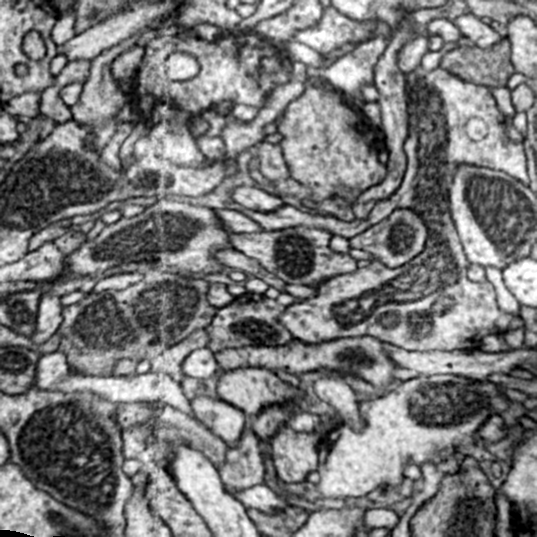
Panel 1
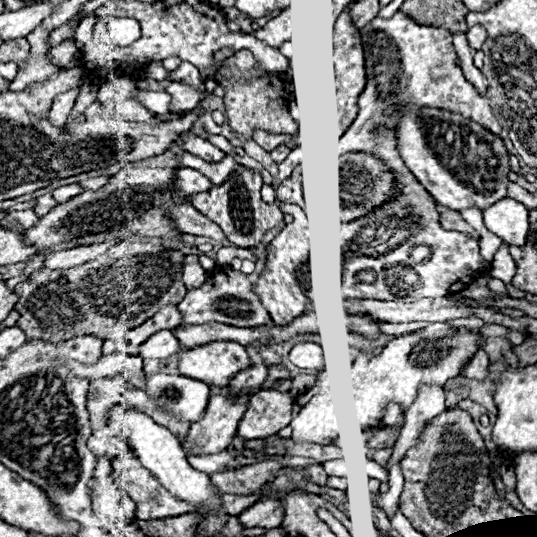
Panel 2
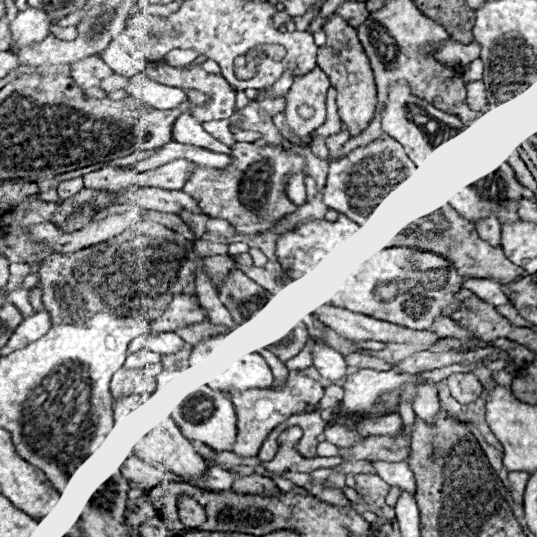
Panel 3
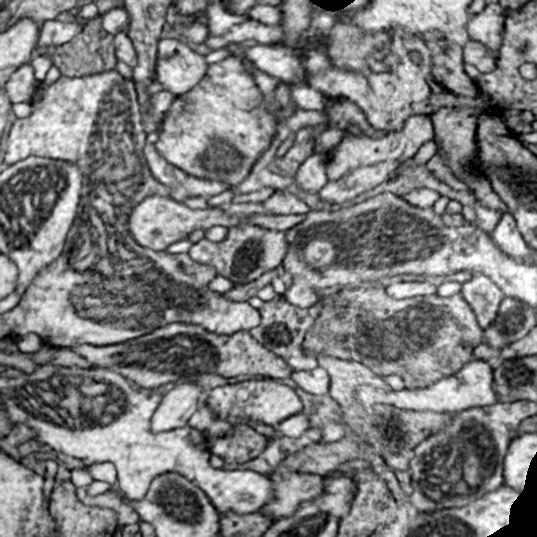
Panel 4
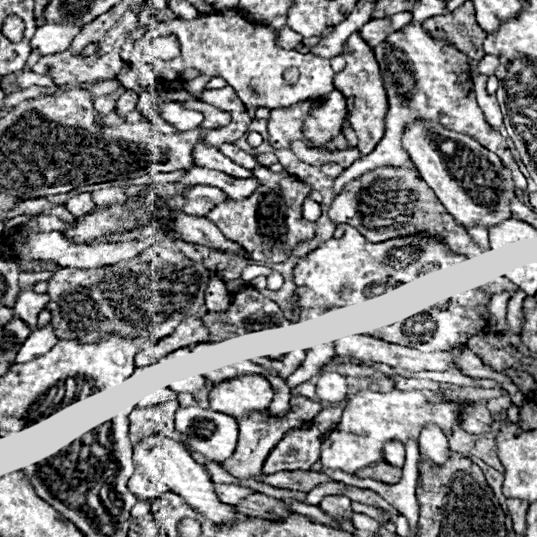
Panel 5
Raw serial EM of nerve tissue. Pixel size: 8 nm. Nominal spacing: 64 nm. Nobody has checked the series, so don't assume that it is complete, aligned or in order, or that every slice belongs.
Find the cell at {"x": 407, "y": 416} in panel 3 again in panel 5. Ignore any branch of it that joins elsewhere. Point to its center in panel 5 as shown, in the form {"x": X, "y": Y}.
{"x": 403, "y": 496}

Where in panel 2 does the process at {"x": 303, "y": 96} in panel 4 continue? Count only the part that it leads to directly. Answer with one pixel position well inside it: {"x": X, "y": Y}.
{"x": 188, "y": 74}

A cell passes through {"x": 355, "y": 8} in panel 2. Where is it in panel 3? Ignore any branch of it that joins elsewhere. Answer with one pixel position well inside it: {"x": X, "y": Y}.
{"x": 356, "y": 12}

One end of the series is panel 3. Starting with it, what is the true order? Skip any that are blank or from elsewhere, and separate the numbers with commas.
3, 5, 2, 1, 4

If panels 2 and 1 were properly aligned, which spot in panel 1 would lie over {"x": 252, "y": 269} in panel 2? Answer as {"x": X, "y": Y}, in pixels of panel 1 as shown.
{"x": 291, "y": 300}

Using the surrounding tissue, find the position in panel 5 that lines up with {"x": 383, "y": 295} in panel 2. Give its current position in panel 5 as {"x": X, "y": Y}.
{"x": 397, "y": 339}

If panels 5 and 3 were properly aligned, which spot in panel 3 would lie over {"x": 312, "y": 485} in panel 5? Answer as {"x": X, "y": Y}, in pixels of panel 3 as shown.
{"x": 312, "y": 465}

